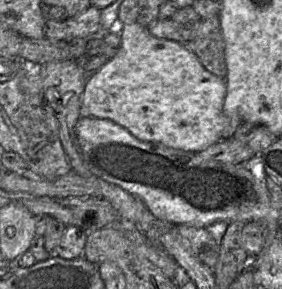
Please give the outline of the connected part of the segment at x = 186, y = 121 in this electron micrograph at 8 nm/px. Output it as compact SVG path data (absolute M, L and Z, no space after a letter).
M137 23L119 25L119 27L116 27L116 31L121 31L120 48L117 54L110 58L100 71L95 73L87 80L81 106L82 117L108 119L127 129L133 136L135 136L139 140L159 143L173 149L189 152L204 151L211 145L221 140L226 140L233 137L235 130L242 122L239 119L230 119L224 113L224 101L226 94L225 78L220 78L208 72L200 63L195 53L185 43L157 38L149 32L148 28L141 26Z

